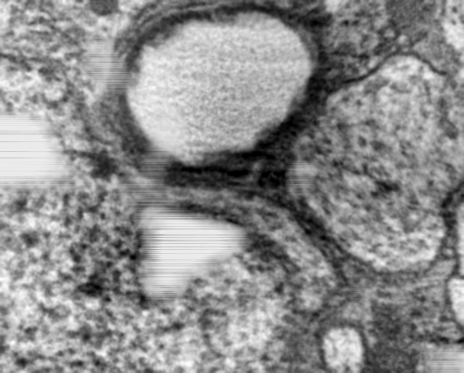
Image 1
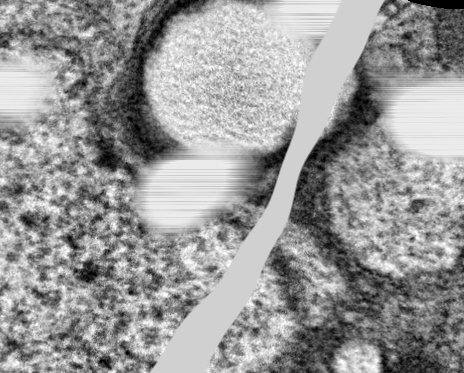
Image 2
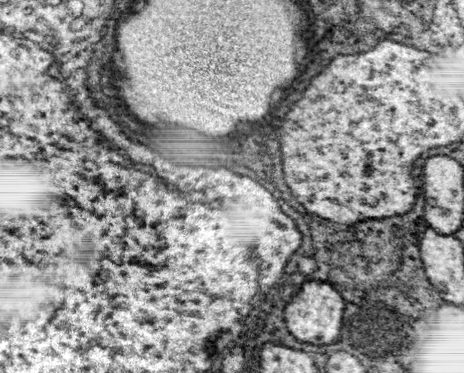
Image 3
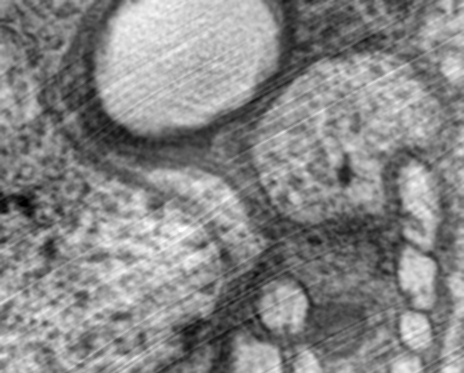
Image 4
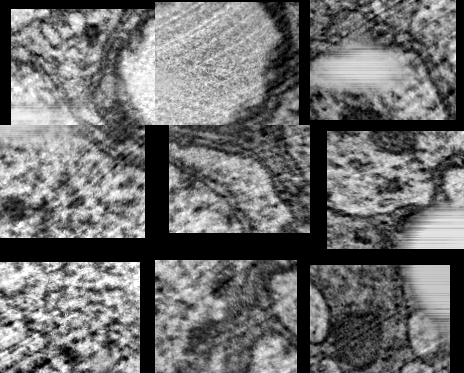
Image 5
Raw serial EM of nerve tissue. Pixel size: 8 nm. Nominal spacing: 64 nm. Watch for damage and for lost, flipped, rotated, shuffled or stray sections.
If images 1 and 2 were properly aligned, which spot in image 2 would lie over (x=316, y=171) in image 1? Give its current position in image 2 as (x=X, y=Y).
(x=352, y=192)

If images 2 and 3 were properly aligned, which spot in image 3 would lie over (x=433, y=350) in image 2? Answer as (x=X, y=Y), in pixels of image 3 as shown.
(x=392, y=299)

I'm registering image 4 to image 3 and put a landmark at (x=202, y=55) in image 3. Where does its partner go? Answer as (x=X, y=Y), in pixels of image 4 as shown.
(x=185, y=53)

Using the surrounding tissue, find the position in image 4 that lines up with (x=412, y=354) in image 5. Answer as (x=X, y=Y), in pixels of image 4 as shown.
(x=401, y=341)

